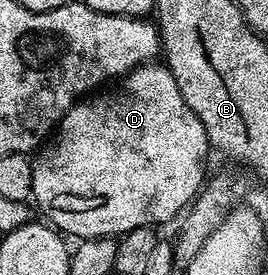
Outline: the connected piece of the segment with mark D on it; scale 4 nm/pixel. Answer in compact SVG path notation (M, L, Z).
M149 63L140 65L136 69L133 69L131 73L127 74L119 82L119 85L120 89L114 90L113 93L101 92L99 95L92 95L87 99L77 101L69 113L60 120L60 124L55 130L51 140L32 157L34 187L32 188L31 200L34 202L34 205L36 201L37 206L35 205L35 208L37 210L40 208L49 217L45 218L61 234L67 235L69 238L119 238L121 235L134 231L143 225L161 227L160 225L166 224L171 217L175 217L175 219L179 218L188 209L206 181L204 164L208 161L208 153L210 154L208 136L202 127L202 123L198 119L198 115L194 115L194 111L190 111L190 107L186 107L186 99L182 99L182 91L178 91L178 83L174 83L174 75L168 69L167 64Z

